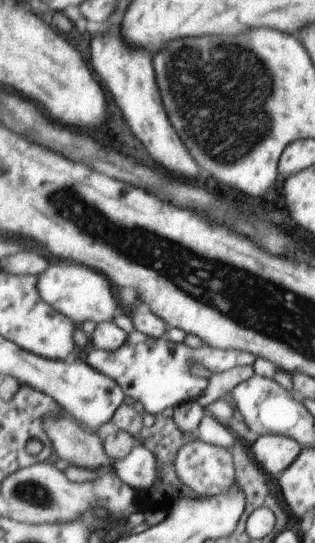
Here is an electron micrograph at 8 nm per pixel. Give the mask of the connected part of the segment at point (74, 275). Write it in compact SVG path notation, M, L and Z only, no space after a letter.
M60 261L52 263L49 269L38 277L39 291L43 299L57 311L70 316L78 325L84 325L88 321L96 324L113 321L114 317L122 314L123 306L114 293L114 287L102 272L74 261Z

